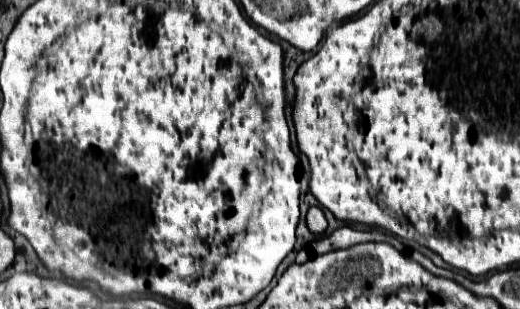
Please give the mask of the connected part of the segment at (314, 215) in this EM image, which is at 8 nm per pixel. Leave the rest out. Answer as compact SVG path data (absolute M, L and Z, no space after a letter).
M311 207L307 211L307 227L313 231L313 233L323 233L327 229L327 219L325 219L325 213L319 209L319 207Z

